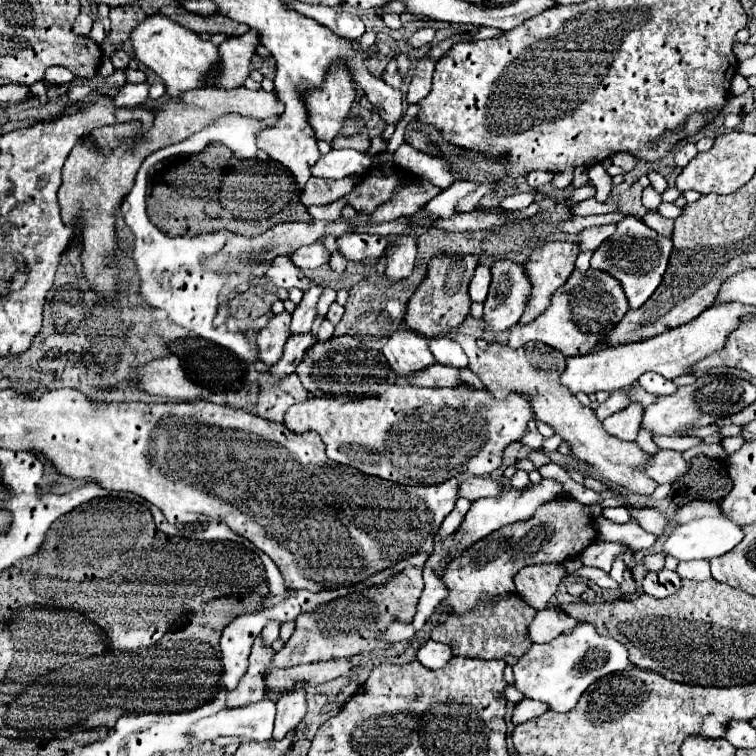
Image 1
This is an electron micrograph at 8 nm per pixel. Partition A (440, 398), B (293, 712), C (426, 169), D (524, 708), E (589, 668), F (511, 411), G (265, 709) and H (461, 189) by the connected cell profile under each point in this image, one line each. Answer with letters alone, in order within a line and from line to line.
A F
B
C
D
E
G
H

